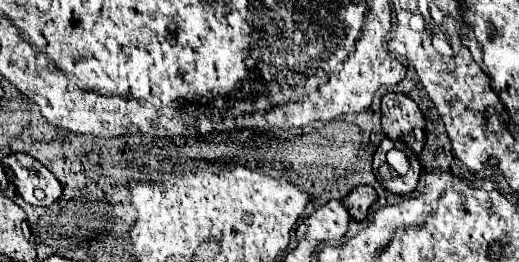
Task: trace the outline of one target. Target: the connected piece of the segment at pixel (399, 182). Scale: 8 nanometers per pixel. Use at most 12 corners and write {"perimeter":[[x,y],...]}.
{"perimeter":[[389,140],[389,147],[407,155],[410,169],[394,172],[385,187],[393,193],[409,193],[419,185],[417,155],[402,141]]}

